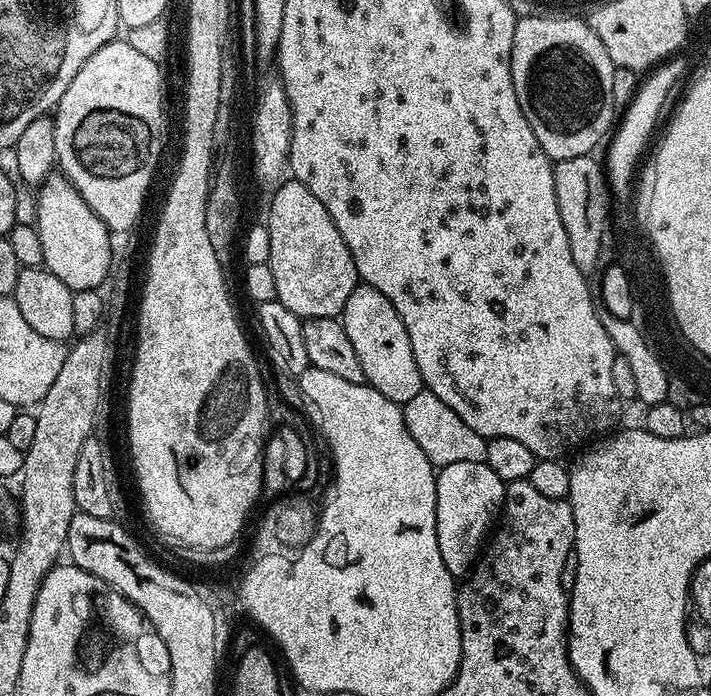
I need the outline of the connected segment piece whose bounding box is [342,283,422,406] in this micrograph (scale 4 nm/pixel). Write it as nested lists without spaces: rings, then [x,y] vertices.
[[[361,283],[352,291],[350,298],[346,298],[342,323],[346,338],[350,338],[358,353],[365,381],[378,390],[378,394],[403,406],[414,398],[414,394],[422,391],[418,362],[414,362],[414,350],[410,350],[410,334],[406,334],[406,326],[402,326],[402,318],[398,318],[398,310],[390,306],[390,298],[386,298],[386,294]]]

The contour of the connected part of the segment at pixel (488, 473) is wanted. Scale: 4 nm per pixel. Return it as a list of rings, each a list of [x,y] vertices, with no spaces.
[[[450,462],[436,472],[438,550],[442,550],[442,562],[446,562],[446,570],[450,570],[450,574],[454,578],[467,576],[481,555],[486,544],[486,537],[489,535],[494,521],[501,515],[504,506],[505,487],[506,482],[502,478],[498,478],[498,474],[494,474],[494,470],[490,470],[490,466],[484,462]]]

